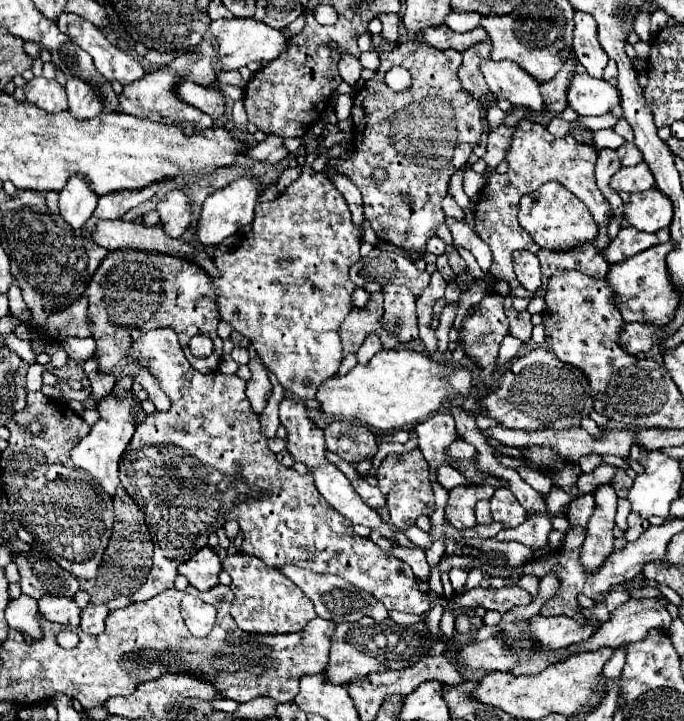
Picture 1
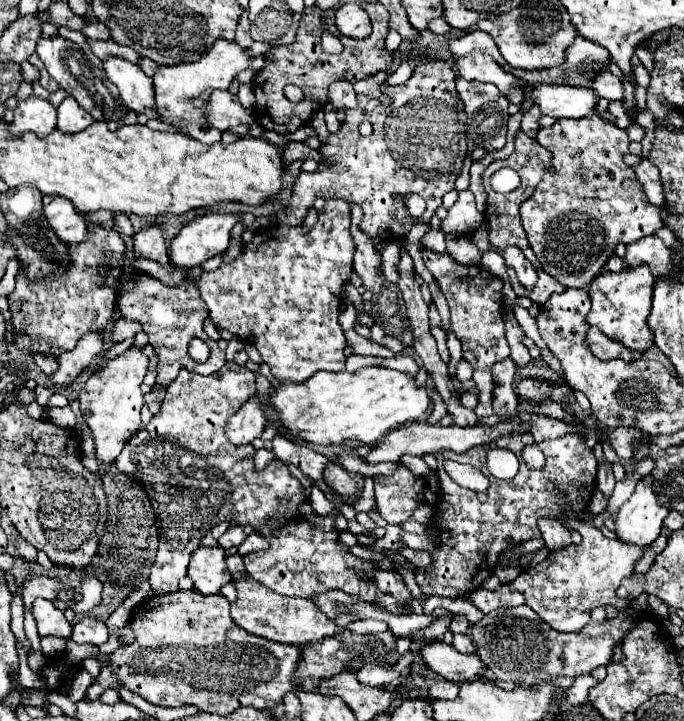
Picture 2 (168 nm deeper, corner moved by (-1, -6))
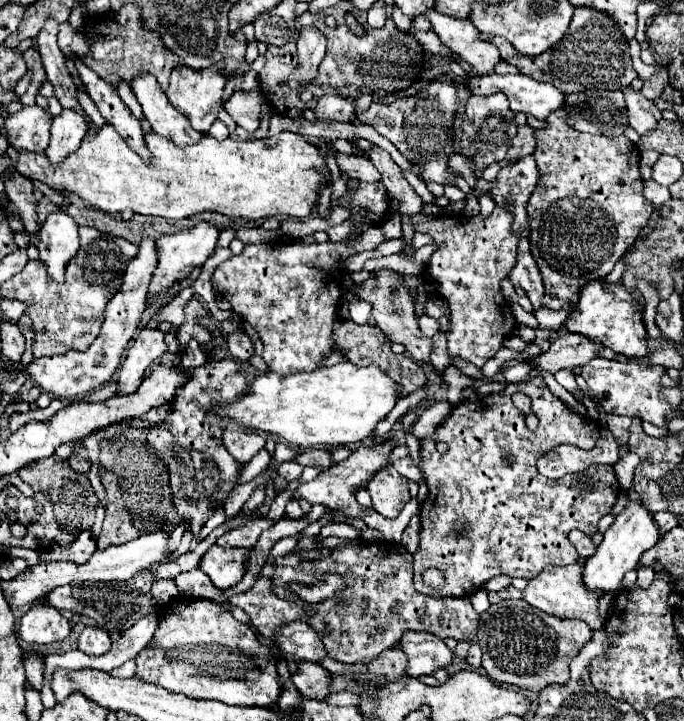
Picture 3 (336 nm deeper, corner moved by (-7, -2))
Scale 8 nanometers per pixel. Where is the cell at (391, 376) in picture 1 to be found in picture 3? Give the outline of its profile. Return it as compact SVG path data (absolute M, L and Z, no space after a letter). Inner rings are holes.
M341 362L329 368L319 368L313 372L295 372L295 374L275 374L265 372L251 380L245 396L241 396L235 402L217 404L213 412L221 418L227 418L231 422L237 422L245 428L267 432L273 436L279 436L287 444L293 444L295 448L325 448L325 446L349 446L357 444L365 438L369 438L375 430L375 426L393 410L397 402L397 382L393 382L385 372L377 370L377 366L359 368L351 362Z

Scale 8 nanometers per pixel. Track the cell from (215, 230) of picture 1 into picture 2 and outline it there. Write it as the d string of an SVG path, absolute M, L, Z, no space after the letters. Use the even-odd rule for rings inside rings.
M209 212L191 220L173 238L169 246L169 260L175 266L191 268L205 260L223 254L231 242L231 228L241 222L241 214Z

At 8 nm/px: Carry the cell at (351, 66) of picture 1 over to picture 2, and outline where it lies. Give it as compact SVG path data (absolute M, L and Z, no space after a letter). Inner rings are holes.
M337 80L329 86L329 100L335 104L335 108L355 108L357 106L357 92L353 90L353 84L349 80Z

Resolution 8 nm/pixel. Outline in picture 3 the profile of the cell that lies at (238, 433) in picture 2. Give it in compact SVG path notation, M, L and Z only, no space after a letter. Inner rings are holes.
M225 430L221 442L241 466L245 466L265 446L265 440L249 430Z

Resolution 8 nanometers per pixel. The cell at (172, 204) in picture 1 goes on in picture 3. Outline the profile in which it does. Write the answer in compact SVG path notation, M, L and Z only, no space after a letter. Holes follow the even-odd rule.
M145 238L139 244L139 254L129 262L125 270L123 284L119 288L119 294L111 298L111 302L105 308L105 322L101 326L101 334L95 338L95 342L85 350L85 352L69 352L63 356L53 356L53 358L33 358L27 366L25 372L31 376L33 384L39 386L43 392L51 396L61 396L67 400L75 400L81 396L87 396L83 392L91 392L105 382L111 380L115 368L119 366L121 354L127 348L127 344L137 336L141 314L145 310L145 294L147 294L147 284L149 278L153 276L157 262L157 248L155 240Z

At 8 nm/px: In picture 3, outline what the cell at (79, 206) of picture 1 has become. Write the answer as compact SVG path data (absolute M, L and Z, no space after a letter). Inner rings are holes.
M63 210L49 214L33 244L39 250L39 260L47 266L47 274L55 282L65 280L65 266L79 250L79 234L75 220Z

